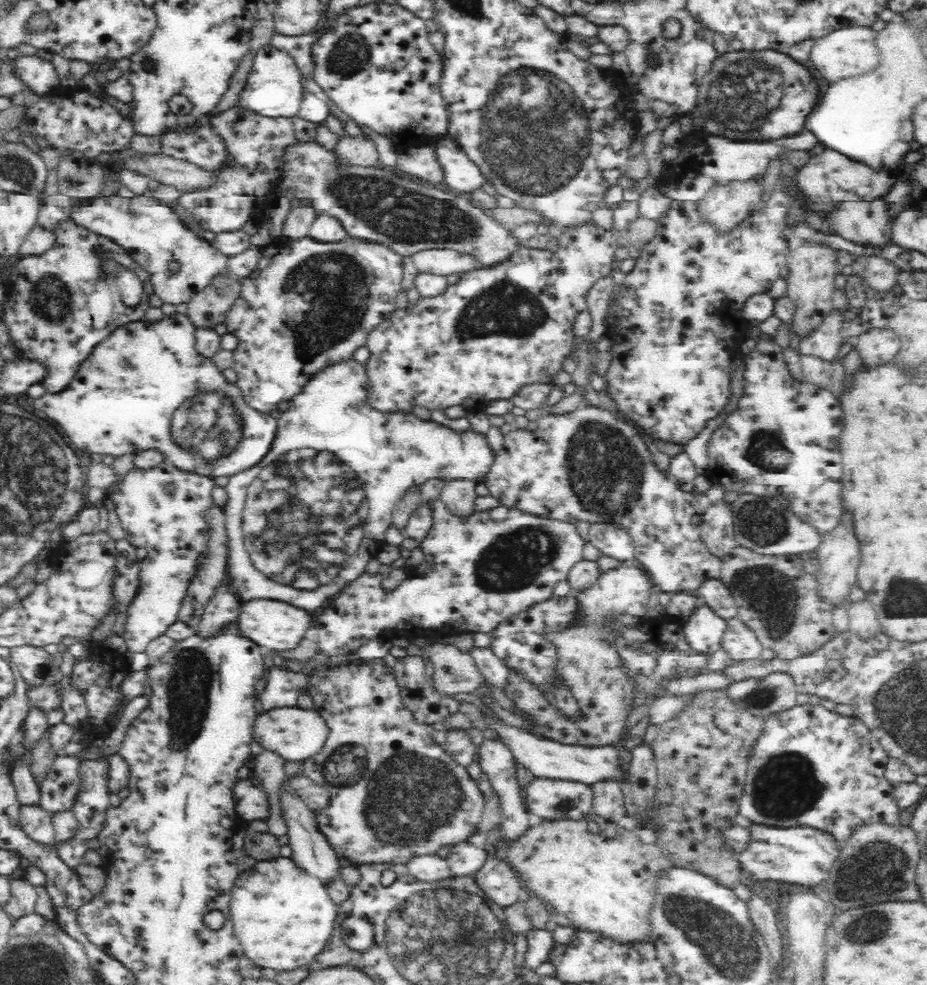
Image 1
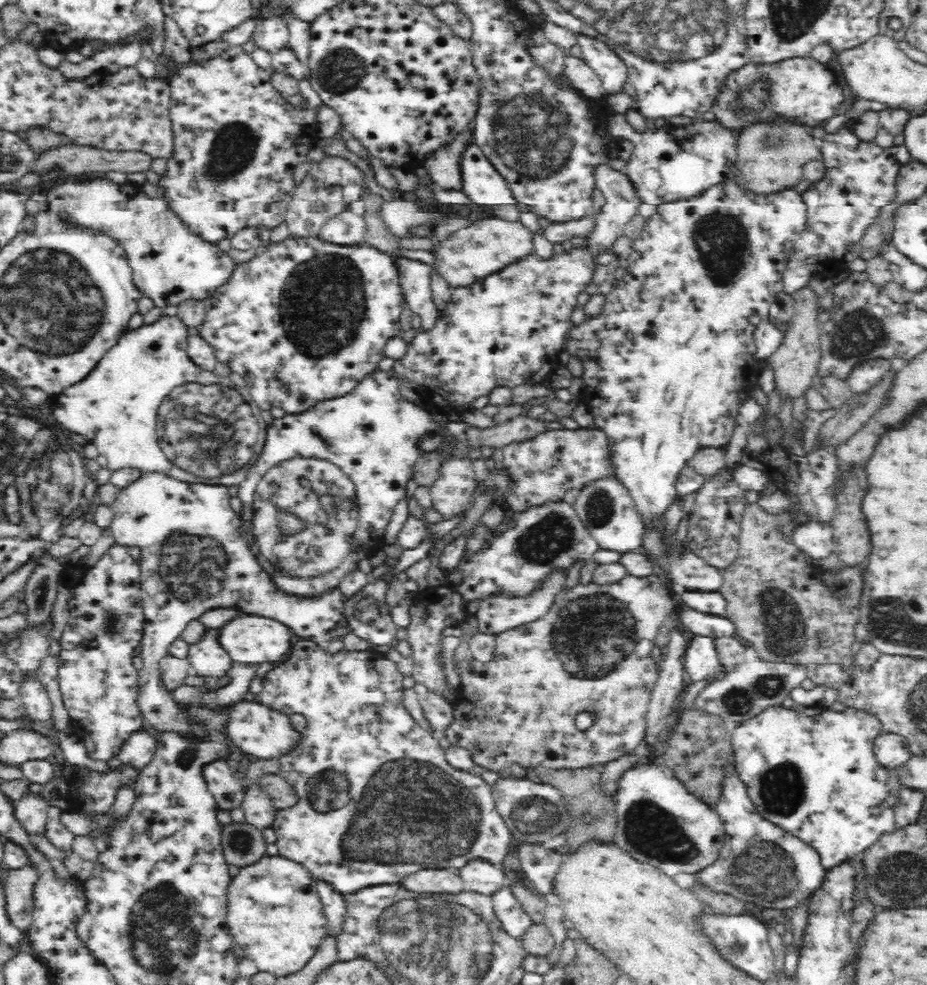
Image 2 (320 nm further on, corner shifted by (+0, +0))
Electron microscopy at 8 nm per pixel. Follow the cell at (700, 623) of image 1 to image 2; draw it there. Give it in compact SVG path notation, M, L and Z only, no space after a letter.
M700 635L688 640L682 658L686 679L692 683L708 678L718 670L721 662L714 640L715 638Z

